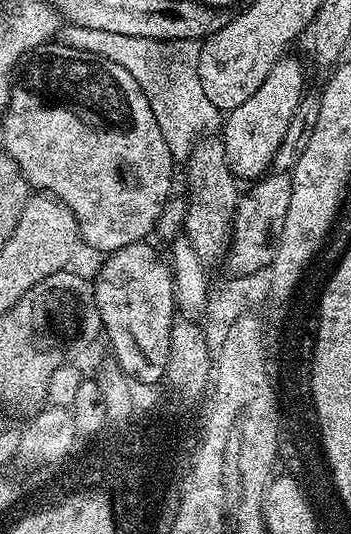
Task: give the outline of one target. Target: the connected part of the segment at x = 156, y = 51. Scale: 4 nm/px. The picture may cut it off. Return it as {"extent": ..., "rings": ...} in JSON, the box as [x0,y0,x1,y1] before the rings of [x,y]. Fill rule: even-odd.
{"extent":[58,23,222,161],"rings":[[[65,23],[58,32],[59,43],[74,50],[93,52],[103,60],[122,66],[138,82],[154,110],[154,118],[164,135],[164,143],[172,154],[173,161],[187,161],[192,148],[212,127],[219,125],[222,113],[206,98],[206,90],[200,85],[200,75],[195,67],[188,64],[189,41],[151,40],[141,36],[110,34],[110,30],[90,30],[90,26],[78,26]]]}

